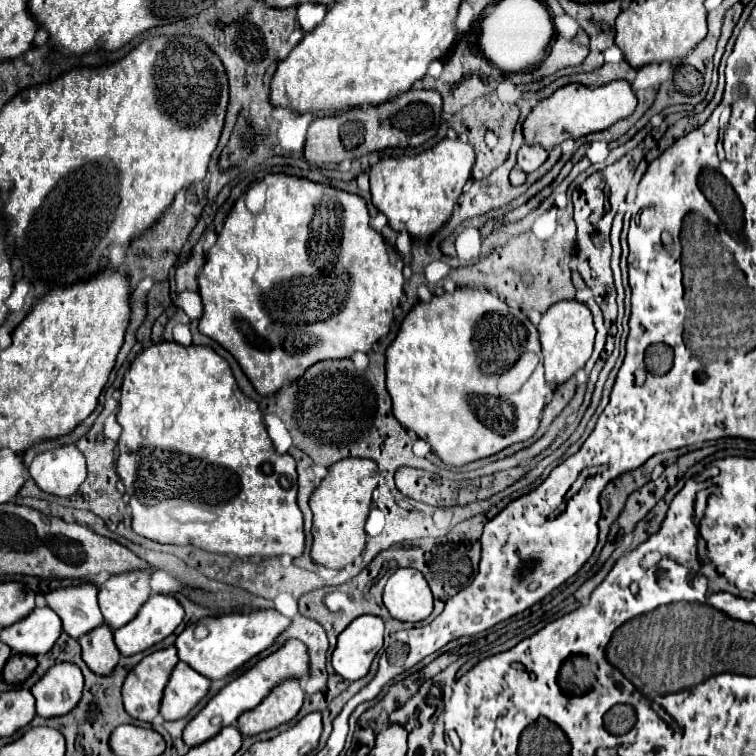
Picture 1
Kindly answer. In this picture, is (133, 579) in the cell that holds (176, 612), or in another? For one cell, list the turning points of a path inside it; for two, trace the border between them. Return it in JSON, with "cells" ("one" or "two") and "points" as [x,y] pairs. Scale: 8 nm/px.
{"cells":"two","points":[[113,631],[125,626],[132,618],[135,618],[140,608],[152,595]]}

